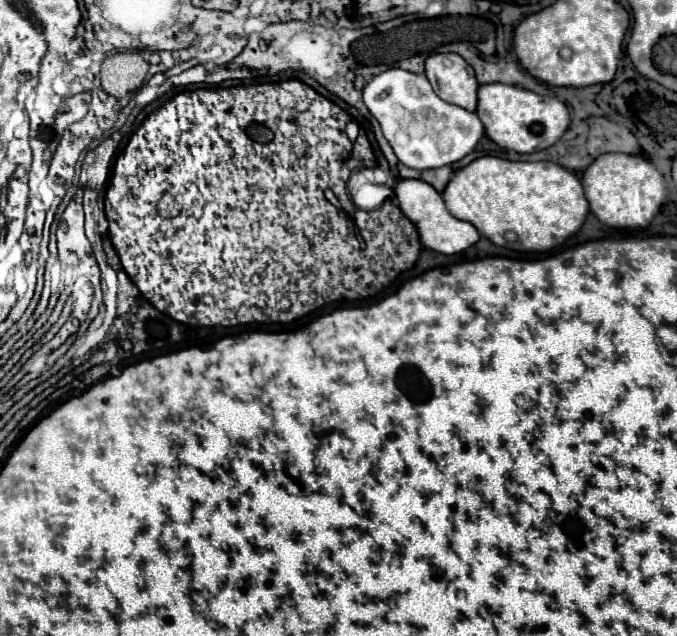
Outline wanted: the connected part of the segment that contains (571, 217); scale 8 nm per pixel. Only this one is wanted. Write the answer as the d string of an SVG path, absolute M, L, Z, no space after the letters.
M481 156L457 170L443 190L447 210L471 222L493 244L519 252L545 252L575 234L589 212L579 178L553 162L511 162Z

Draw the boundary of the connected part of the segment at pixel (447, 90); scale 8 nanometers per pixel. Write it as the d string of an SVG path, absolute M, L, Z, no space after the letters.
M433 54L425 62L425 76L439 98L475 112L479 82L475 70L459 54Z

